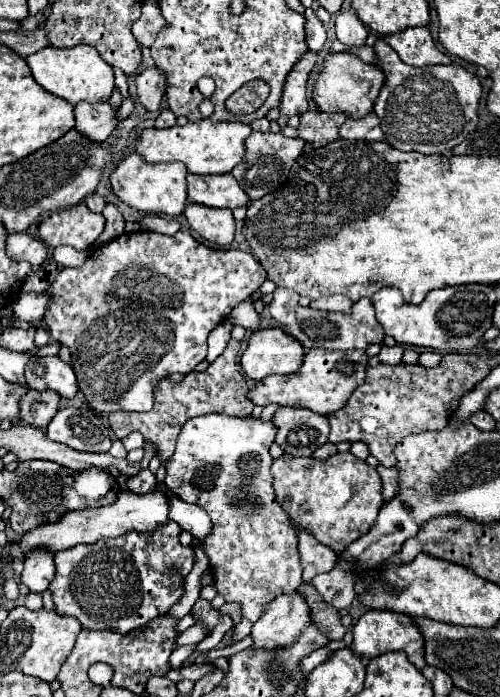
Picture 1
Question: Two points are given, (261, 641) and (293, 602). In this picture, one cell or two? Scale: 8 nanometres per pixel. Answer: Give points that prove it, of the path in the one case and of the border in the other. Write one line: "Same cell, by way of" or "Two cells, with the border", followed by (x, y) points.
Same cell, by way of (293, 618)

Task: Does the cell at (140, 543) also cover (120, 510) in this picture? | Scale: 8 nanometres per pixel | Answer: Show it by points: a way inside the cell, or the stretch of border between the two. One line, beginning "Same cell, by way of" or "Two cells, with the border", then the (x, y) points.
Two cells, with the border (78, 545), (95, 544), (98, 540), (117, 538), (133, 531), (149, 534), (150, 532), (157, 531), (160, 526), (164, 526), (164, 524), (169, 522)

